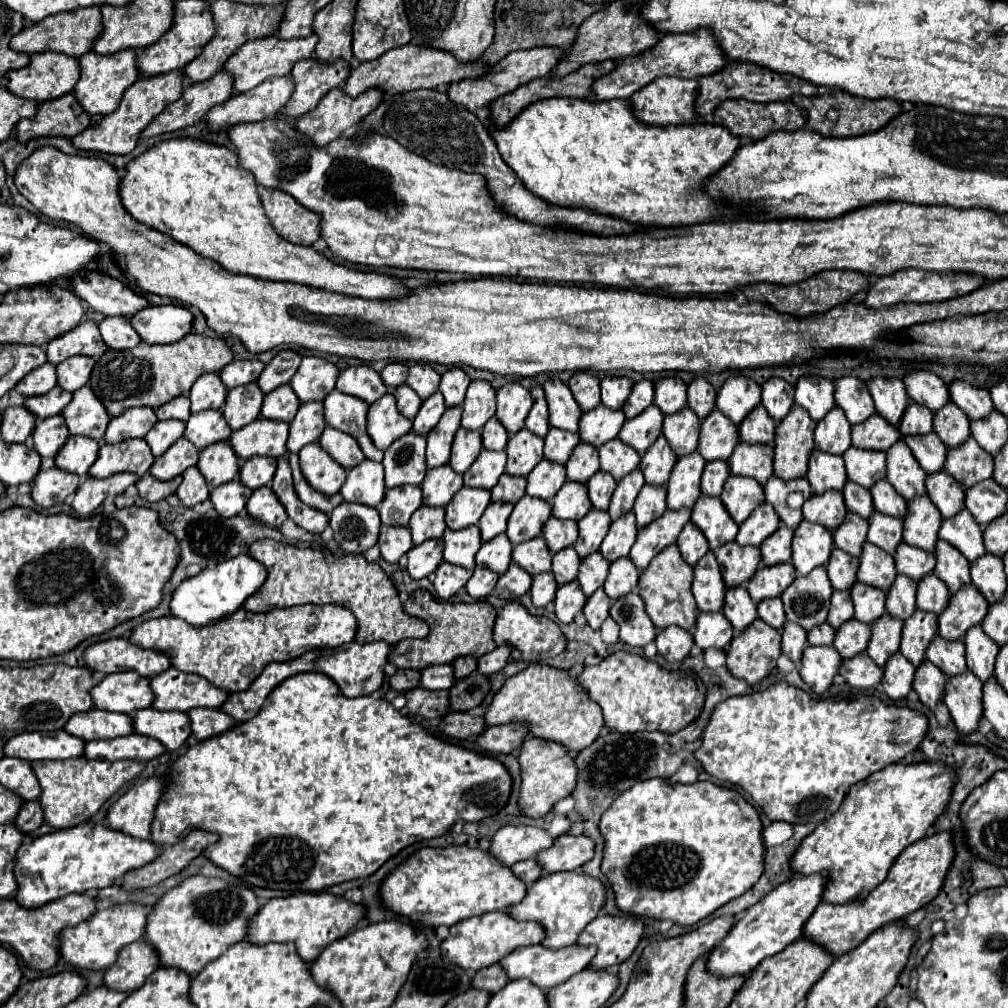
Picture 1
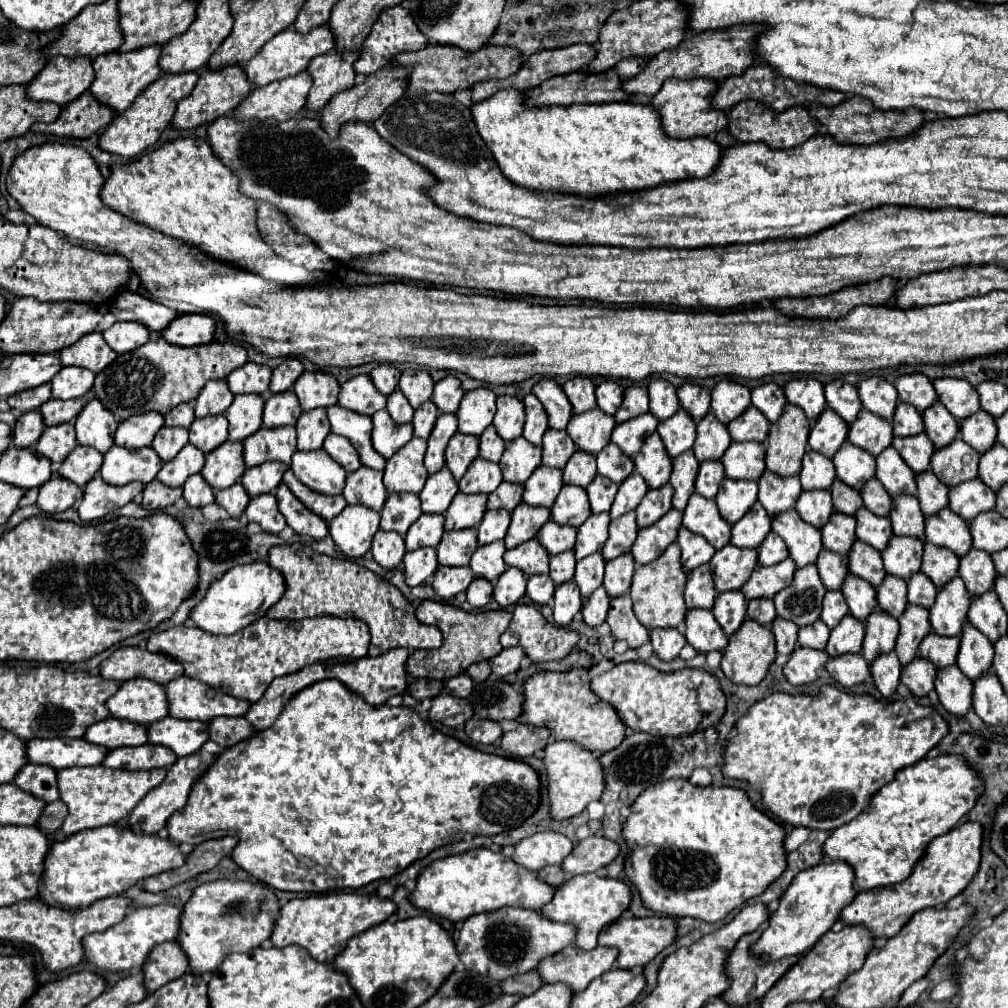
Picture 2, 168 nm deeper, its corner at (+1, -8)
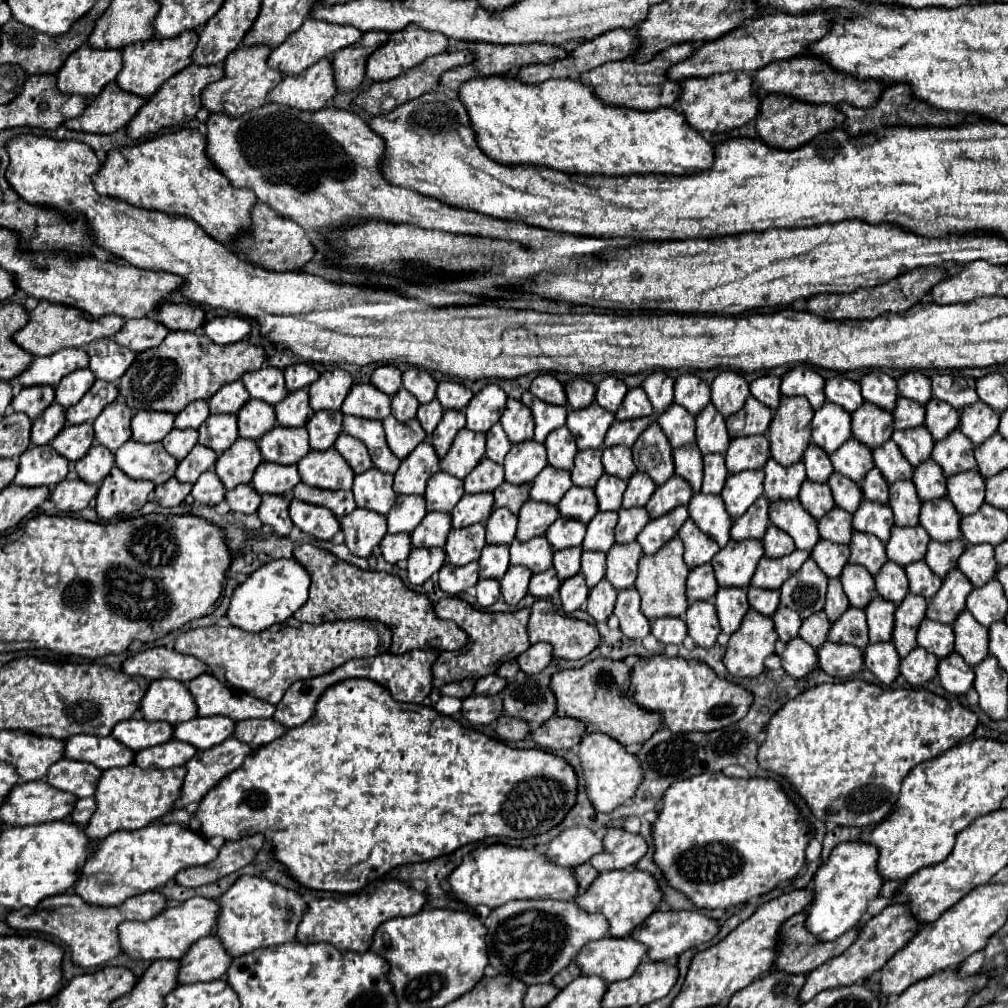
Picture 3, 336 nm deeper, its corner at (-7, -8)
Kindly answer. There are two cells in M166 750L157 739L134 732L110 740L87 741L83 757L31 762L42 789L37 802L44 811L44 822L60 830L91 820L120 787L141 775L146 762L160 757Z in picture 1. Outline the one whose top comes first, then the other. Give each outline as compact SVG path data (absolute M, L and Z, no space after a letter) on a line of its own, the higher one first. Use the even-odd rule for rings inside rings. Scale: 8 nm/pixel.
M139 735L116 737L110 740L87 741L84 756L105 761L136 760L148 762L166 753L166 747L157 739Z
M85 756L31 762L31 765L42 789L37 802L44 811L44 822L56 830L72 828L91 820L120 787L136 779L147 767L146 762L136 760L105 761Z

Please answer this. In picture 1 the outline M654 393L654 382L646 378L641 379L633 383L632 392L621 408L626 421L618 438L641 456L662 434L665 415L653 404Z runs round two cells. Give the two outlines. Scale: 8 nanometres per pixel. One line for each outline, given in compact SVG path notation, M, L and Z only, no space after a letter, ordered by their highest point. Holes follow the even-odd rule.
M644 378L637 383L633 383L632 392L628 396L621 411L627 419L633 419L636 415L641 415L647 407L654 402L654 382Z
M650 405L641 415L626 418L618 438L643 456L651 443L662 434L664 416L658 406Z

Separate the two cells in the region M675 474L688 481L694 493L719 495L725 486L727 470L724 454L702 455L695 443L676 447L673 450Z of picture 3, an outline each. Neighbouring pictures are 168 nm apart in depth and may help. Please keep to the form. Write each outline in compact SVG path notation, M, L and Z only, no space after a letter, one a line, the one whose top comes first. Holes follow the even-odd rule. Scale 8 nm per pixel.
M695 443L676 447L673 450L675 474L688 481L694 493L701 491L703 480L703 455Z
M724 454L703 455L703 480L700 492L711 495L721 494L729 474Z

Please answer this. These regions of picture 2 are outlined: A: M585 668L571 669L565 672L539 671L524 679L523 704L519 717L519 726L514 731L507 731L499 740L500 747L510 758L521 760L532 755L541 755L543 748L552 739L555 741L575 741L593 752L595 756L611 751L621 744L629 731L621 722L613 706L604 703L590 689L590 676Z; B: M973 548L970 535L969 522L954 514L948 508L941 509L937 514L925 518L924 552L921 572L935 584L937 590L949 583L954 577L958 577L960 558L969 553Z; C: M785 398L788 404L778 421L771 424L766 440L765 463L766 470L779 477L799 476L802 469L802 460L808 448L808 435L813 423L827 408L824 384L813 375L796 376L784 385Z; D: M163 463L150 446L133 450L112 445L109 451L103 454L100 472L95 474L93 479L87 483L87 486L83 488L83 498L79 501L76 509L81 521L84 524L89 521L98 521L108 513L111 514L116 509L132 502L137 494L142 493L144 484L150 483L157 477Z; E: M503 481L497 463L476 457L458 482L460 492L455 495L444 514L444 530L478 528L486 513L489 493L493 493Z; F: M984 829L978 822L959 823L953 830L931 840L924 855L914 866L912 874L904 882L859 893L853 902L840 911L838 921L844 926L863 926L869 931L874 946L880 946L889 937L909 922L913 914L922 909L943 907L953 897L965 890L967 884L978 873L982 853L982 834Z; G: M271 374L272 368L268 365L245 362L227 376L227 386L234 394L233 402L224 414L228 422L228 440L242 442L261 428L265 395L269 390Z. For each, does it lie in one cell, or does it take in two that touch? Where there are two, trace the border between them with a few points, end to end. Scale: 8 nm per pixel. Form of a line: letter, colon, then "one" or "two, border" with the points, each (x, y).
A: two, border (520, 724), (544, 726), (550, 732), (551, 738)
B: two, border (924, 542), (927, 541), (938, 546), (944, 546), (960, 557)
C: two, border (788, 404), (796, 404), (813, 422)
D: two, border (99, 473), (107, 483), (119, 485), (137, 480), (143, 484)
E: two, border (459, 492), (485, 493), (487, 495)
F: one
G: two, border (264, 395), (262, 393), (237, 393), (234, 396)

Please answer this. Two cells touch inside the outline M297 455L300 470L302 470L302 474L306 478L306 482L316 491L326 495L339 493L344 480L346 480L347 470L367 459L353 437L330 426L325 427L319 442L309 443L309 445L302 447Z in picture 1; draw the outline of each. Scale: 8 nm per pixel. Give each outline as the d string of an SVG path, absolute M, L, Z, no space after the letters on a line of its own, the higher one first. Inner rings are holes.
M326 426L319 439L322 449L330 454L342 467L349 470L367 459L358 442L344 431Z
M319 442L302 447L297 455L300 470L311 487L326 495L340 492L347 470L326 453Z

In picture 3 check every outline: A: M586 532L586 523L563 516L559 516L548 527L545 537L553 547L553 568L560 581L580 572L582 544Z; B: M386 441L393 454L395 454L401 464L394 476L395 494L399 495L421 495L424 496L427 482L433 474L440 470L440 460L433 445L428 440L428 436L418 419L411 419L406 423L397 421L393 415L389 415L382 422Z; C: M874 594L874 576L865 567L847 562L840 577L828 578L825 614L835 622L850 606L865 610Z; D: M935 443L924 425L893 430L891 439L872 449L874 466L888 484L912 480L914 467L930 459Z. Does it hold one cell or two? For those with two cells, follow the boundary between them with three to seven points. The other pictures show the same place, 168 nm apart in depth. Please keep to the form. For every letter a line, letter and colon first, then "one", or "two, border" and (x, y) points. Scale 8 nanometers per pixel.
A: two, border (581, 546), (570, 546), (554, 550)
B: two, border (427, 440), (422, 440), (401, 460)
C: two, border (839, 578), (844, 592), (850, 605)
D: two, border (892, 439), (902, 454), (913, 468)

